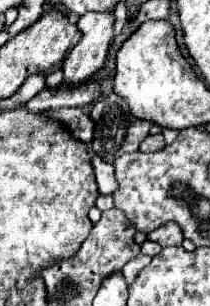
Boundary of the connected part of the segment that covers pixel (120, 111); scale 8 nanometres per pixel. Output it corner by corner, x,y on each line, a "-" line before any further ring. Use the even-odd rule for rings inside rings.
104,94
98,98
98,102
92,106
90,118
94,122
94,140
92,140
92,150
104,158
106,162
112,162
116,158
116,154
124,154
124,152
134,152
138,150
140,142
148,136
150,132
150,122
146,120
138,120
136,116
132,116
126,100
122,100
118,94

